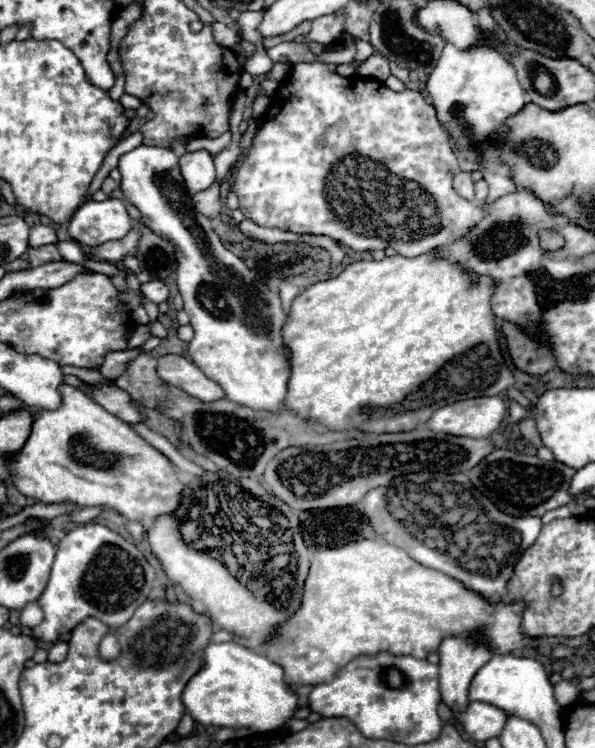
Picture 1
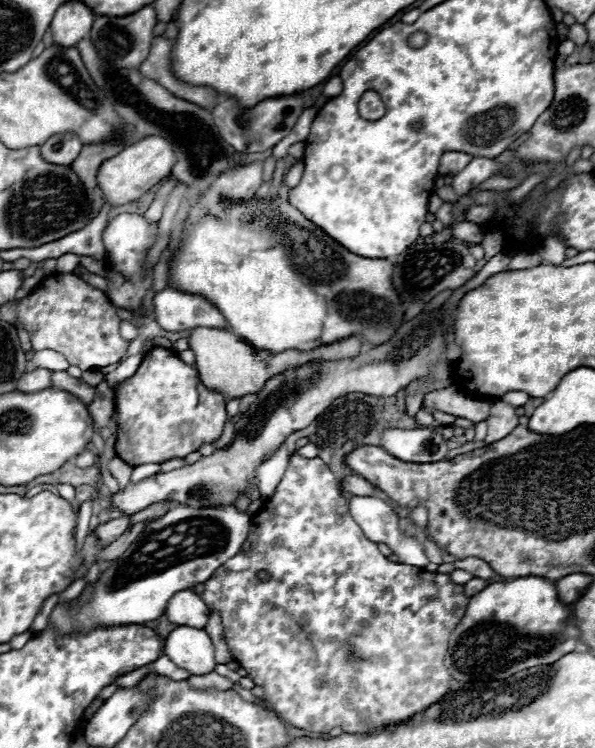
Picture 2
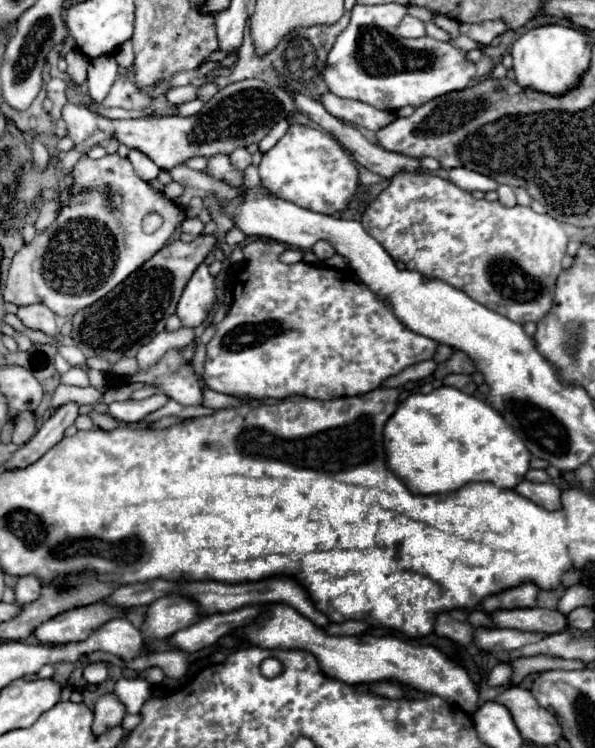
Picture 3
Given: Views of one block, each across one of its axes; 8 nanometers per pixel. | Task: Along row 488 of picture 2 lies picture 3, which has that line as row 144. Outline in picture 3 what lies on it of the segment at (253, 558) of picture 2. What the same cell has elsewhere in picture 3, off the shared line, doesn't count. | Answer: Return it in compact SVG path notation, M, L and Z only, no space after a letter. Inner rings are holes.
M292 124L278 144L264 152L258 172L262 186L272 194L320 214L346 210L360 186L358 166L350 152L344 150L344 146L330 132L302 124Z

